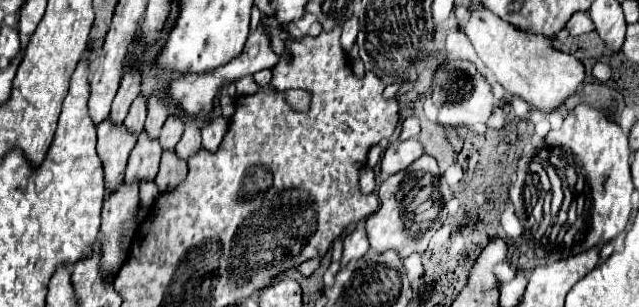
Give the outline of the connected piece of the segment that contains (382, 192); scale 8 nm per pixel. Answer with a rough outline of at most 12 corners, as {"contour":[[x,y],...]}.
{"contour":[[406,172],[378,188],[380,206],[366,218],[370,248],[402,258],[426,250],[424,234],[408,236],[396,198]]}

